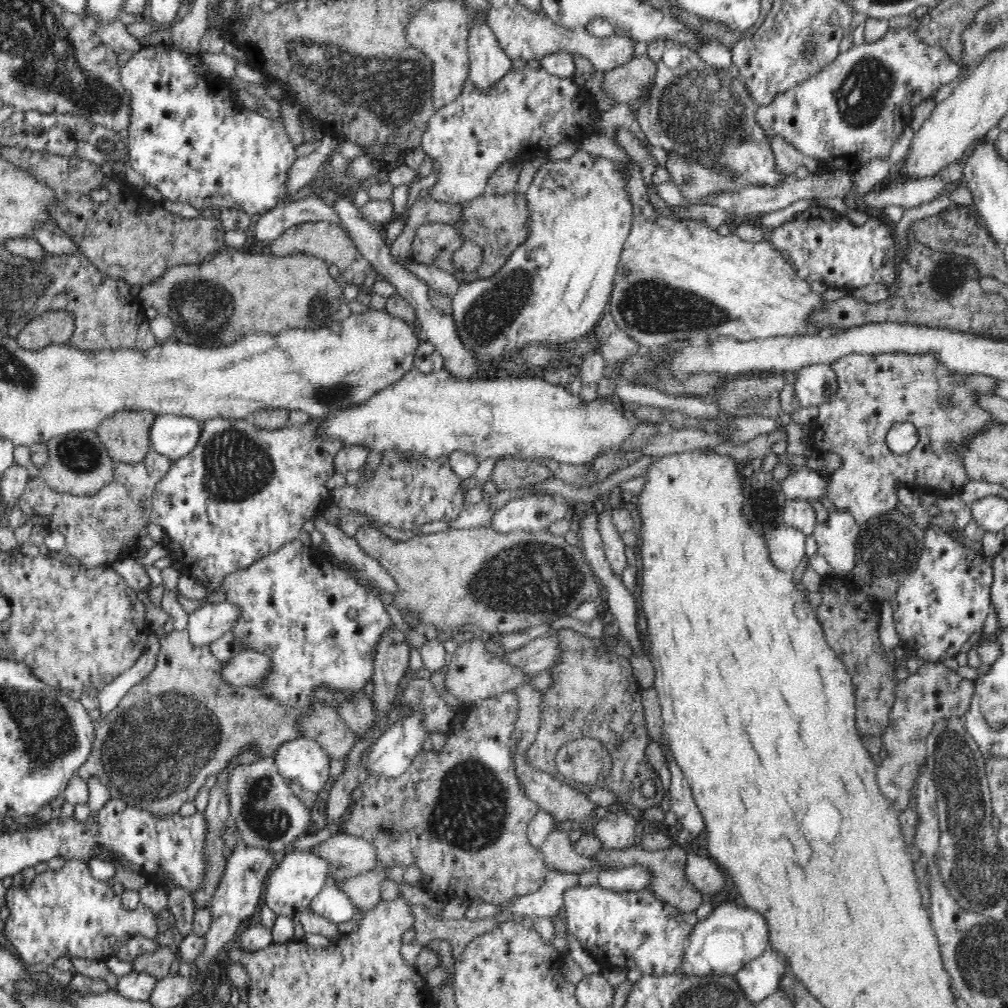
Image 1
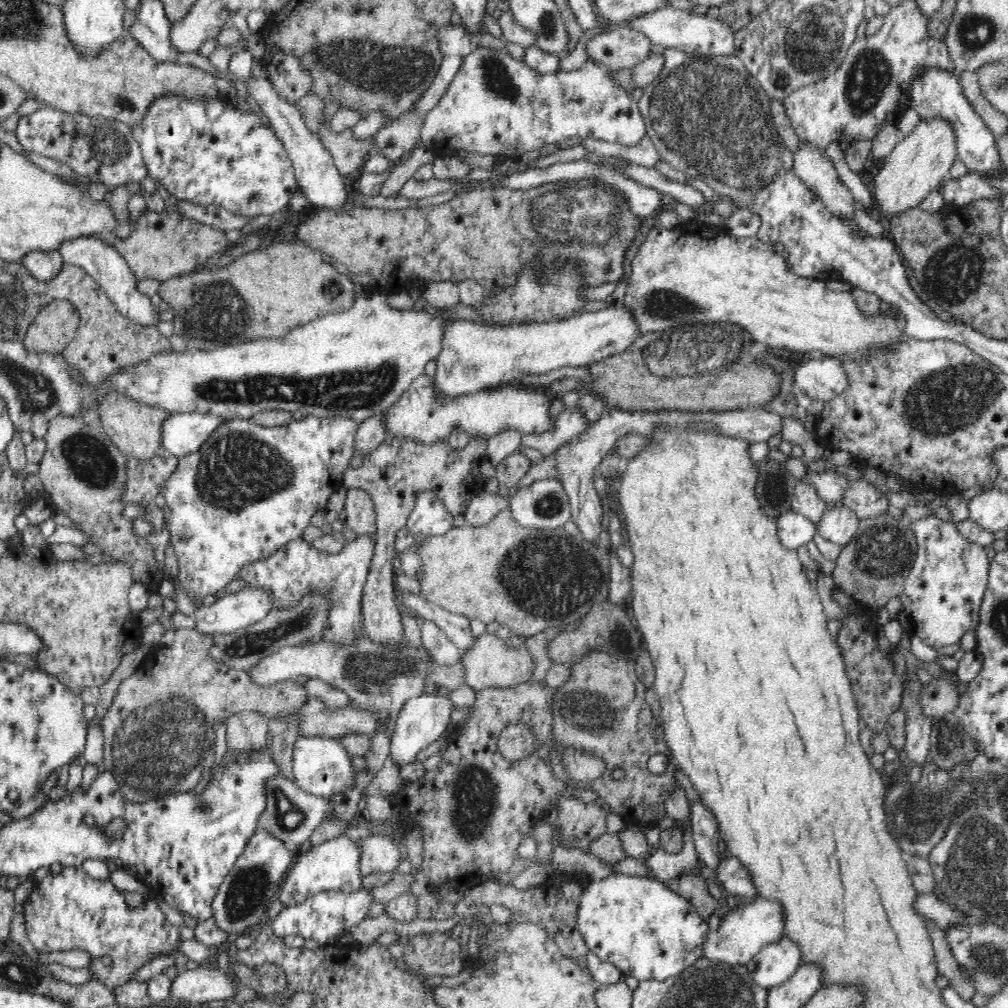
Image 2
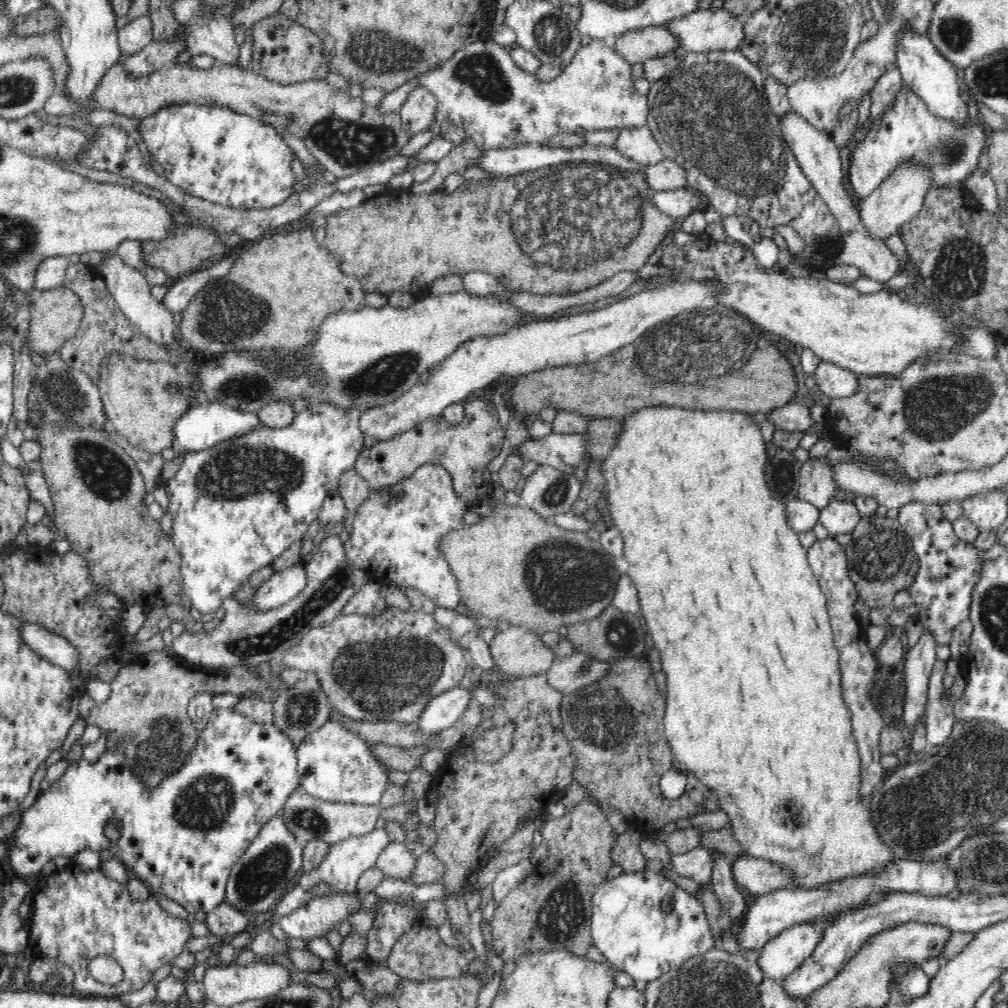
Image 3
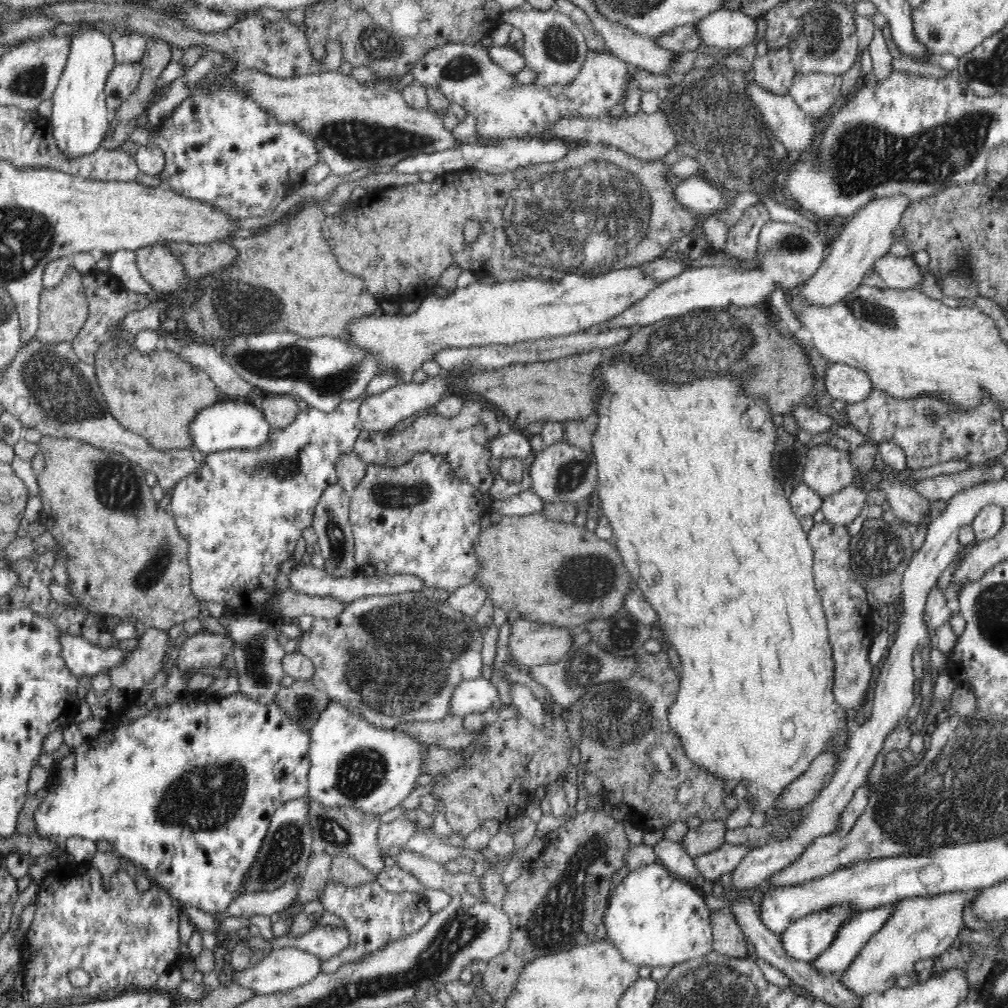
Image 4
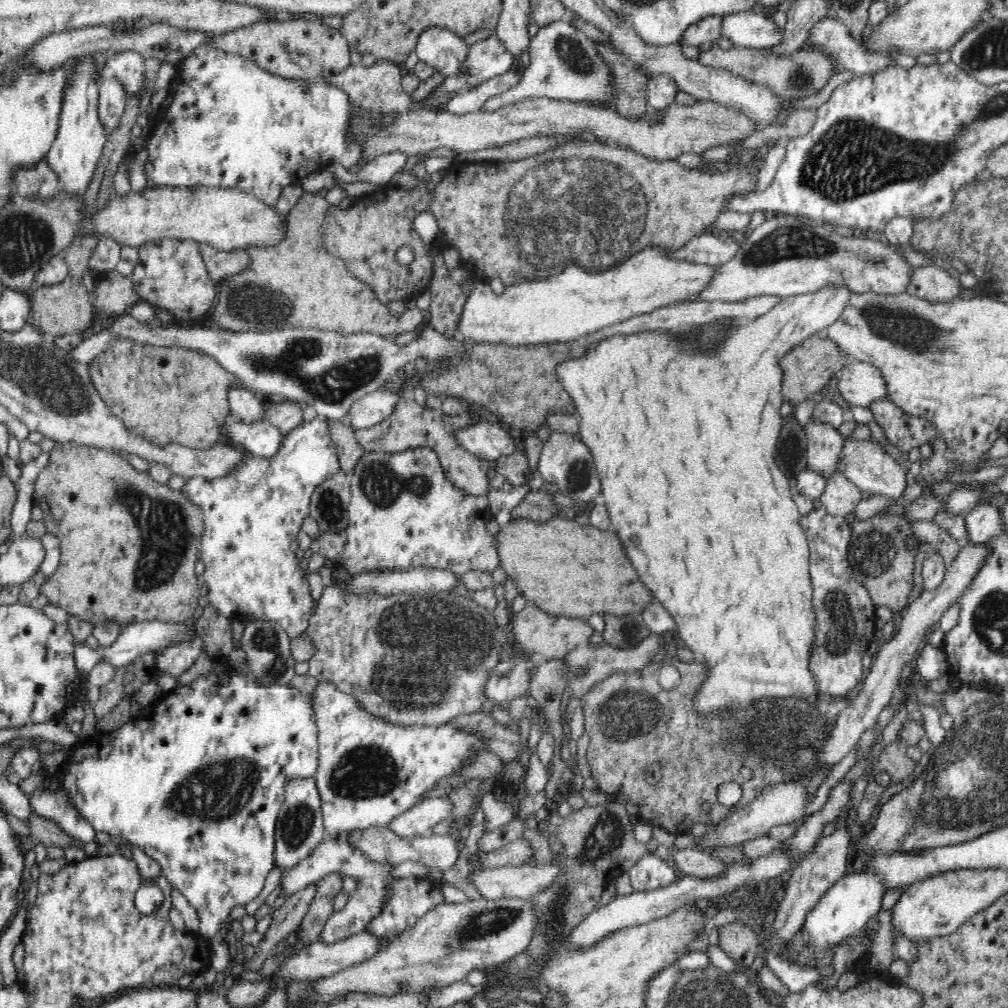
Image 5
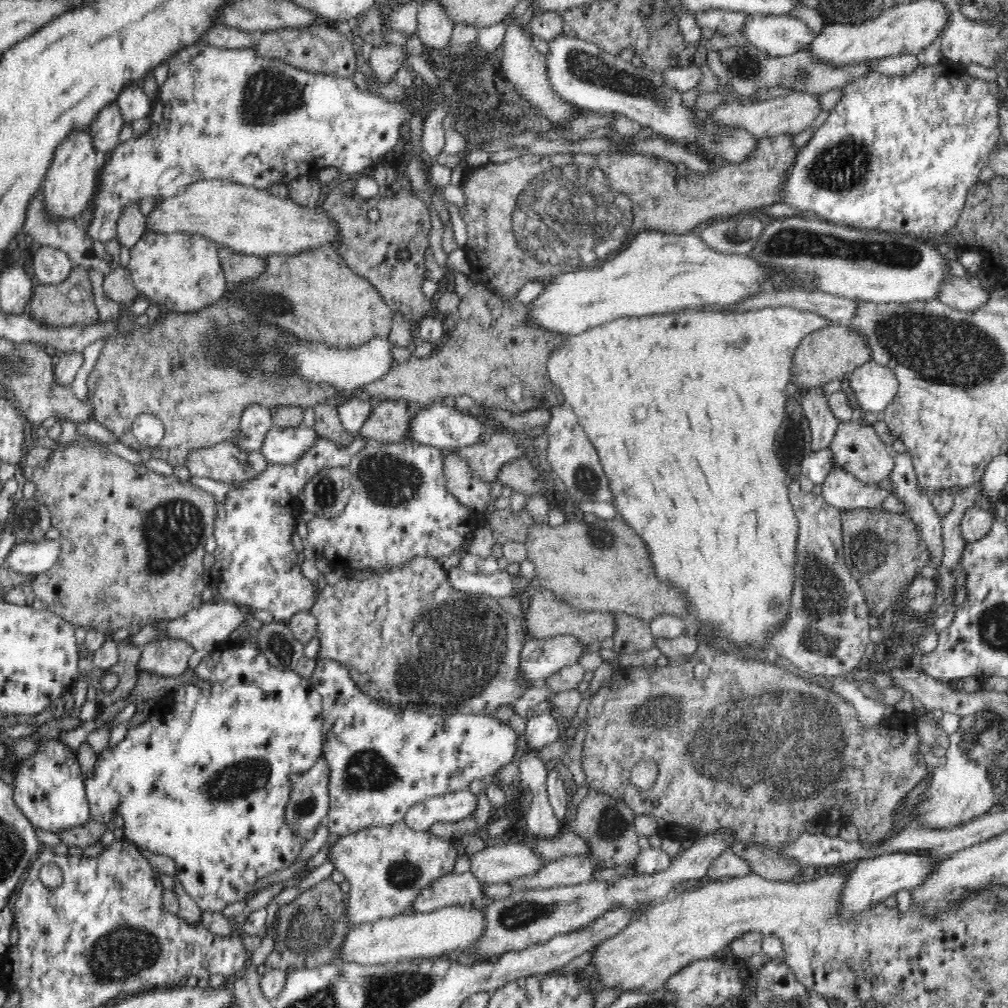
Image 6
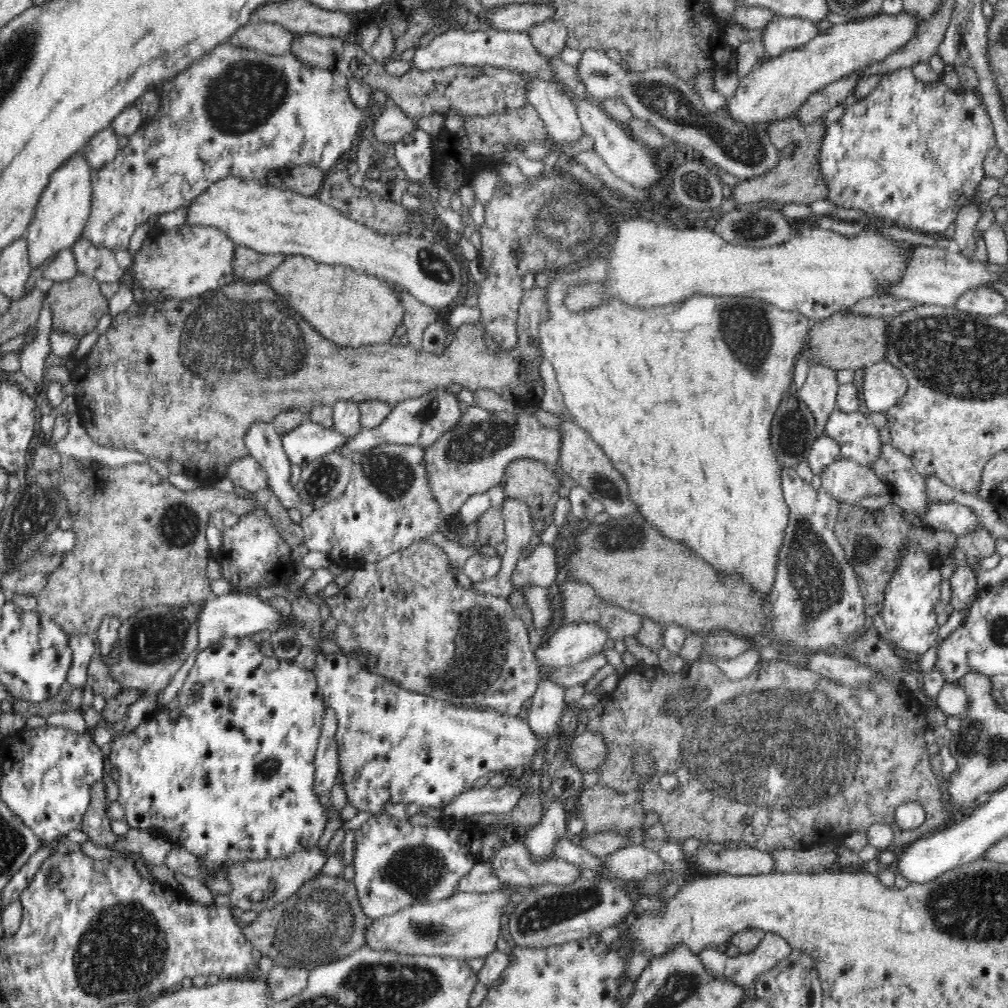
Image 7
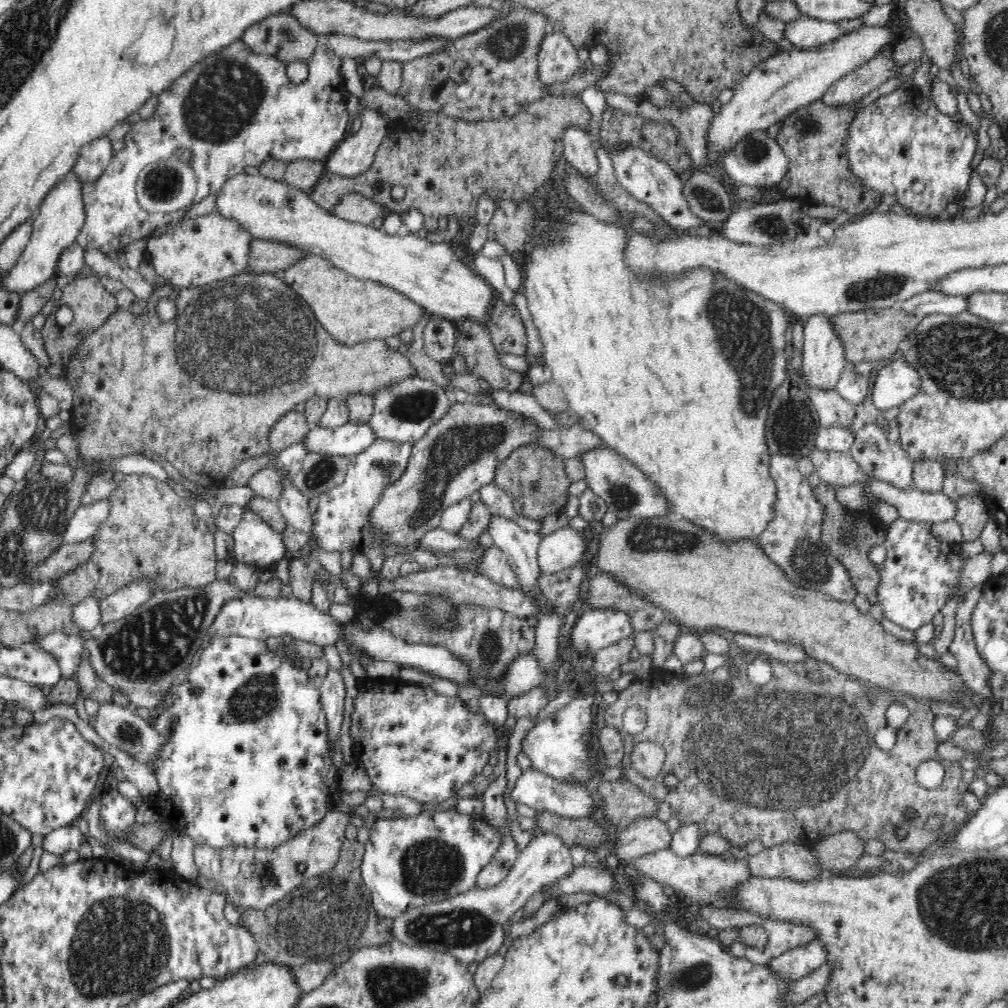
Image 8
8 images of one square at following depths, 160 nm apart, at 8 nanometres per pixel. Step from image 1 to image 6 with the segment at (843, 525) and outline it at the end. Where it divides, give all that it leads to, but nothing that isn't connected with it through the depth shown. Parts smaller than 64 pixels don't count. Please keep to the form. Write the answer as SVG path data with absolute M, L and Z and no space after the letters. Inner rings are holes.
M837 465L824 480L821 494L825 501L839 509L874 508L884 502L889 493L878 485L868 485L851 472Z

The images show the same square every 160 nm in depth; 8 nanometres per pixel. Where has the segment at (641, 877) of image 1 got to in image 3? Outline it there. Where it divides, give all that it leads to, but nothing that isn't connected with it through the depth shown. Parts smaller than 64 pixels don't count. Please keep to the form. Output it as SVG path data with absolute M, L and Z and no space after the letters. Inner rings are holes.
M699 846L682 854L675 854L670 857L671 866L684 878L690 878L699 885L710 884L713 867L712 850L700 848Z

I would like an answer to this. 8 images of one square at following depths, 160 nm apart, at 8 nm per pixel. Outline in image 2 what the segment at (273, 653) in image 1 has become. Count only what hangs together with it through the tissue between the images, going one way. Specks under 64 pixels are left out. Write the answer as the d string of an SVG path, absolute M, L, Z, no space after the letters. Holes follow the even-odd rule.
M360 534L347 539L344 548L336 554L319 551L308 544L298 544L298 539L287 542L272 557L253 562L242 568L236 578L241 578L250 588L267 588L271 592L271 601L275 610L284 606L296 606L300 598L308 592L319 592L331 600L327 619L320 638L346 639L354 626L362 623L362 590L366 582L371 558L375 552L376 537Z

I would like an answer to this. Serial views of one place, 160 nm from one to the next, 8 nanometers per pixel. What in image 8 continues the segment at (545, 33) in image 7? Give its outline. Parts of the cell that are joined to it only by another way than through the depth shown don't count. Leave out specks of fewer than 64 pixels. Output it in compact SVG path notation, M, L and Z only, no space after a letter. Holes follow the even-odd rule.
M550 31L537 54L539 80L544 84L567 82L582 66L576 51L564 33Z

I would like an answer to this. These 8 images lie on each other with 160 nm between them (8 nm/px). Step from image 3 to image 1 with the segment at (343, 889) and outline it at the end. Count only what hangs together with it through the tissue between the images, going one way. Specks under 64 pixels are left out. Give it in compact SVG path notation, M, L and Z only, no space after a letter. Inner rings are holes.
M285 851L282 862L269 872L263 888L262 903L278 914L295 914L308 909L308 904L328 884L336 884L338 879L332 873L332 865L324 855L316 851Z

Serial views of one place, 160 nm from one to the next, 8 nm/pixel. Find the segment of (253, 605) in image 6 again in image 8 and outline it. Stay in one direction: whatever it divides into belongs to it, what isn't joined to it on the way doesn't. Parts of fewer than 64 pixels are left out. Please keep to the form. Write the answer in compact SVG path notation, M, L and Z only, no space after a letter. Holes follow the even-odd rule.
M408 376L398 382L392 382L371 395L374 401L374 414L369 425L376 431L376 437L380 440L392 442L418 442L426 430L434 425L453 402L452 395L432 380L422 379L418 376ZM244 512L237 527L231 533L234 540L233 550L228 560L239 560L254 570L262 571L266 568L275 568L277 562L282 560L287 553L281 533L274 530L265 520L257 514Z

